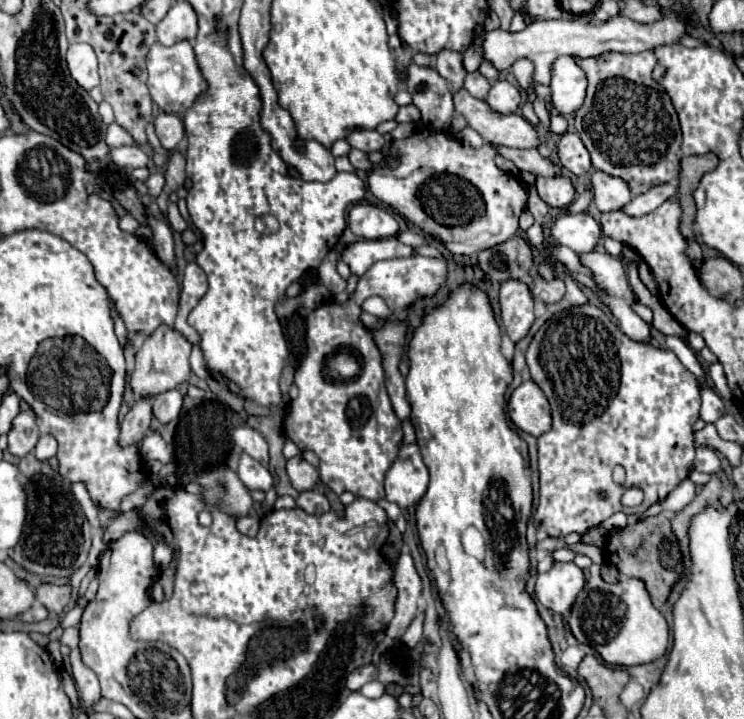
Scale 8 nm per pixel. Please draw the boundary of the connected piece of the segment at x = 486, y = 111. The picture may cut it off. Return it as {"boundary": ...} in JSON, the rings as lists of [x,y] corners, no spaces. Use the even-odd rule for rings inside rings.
{"boundary":[[[465,89],[453,93],[453,103],[455,111],[465,117],[467,125],[473,127],[485,141],[493,145],[517,149],[533,149],[541,145],[537,129],[517,113],[503,115],[491,111],[491,107],[485,101],[475,99]]]}

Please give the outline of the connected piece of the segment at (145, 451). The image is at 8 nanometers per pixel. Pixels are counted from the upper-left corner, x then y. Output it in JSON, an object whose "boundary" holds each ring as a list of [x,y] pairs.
{"boundary":[[[159,433],[147,435],[147,437],[143,439],[143,443],[141,443],[139,449],[141,449],[141,455],[143,455],[145,459],[157,459],[157,461],[161,461],[163,465],[171,461],[174,450],[173,444],[163,441]]]}

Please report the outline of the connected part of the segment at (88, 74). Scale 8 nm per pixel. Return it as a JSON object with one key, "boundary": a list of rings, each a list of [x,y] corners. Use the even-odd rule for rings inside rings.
{"boundary":[[[73,43],[67,51],[67,67],[71,77],[85,89],[91,91],[99,85],[99,73],[97,73],[97,59],[95,51],[87,43]]]}

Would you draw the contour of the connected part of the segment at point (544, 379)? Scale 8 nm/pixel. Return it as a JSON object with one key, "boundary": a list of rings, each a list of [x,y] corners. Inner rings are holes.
{"boundary":[[[585,303],[585,305],[577,305],[571,309],[565,309],[561,313],[555,313],[549,321],[545,321],[545,325],[535,333],[533,341],[529,343],[527,349],[527,365],[531,369],[531,379],[539,385],[539,389],[545,393],[545,397],[551,403],[551,413],[553,413],[553,427],[549,433],[541,435],[537,439],[539,443],[539,479],[541,479],[541,499],[539,499],[539,507],[535,509],[533,515],[533,523],[539,531],[545,531],[551,537],[565,537],[573,531],[577,533],[585,533],[591,527],[601,525],[601,521],[609,519],[613,513],[643,513],[647,507],[651,507],[657,499],[667,497],[683,479],[689,477],[691,469],[693,469],[693,459],[695,459],[695,445],[693,445],[693,423],[699,419],[699,407],[701,407],[701,395],[699,395],[699,381],[695,379],[695,375],[691,371],[687,371],[683,367],[683,363],[677,359],[677,355],[673,351],[661,349],[661,347],[653,347],[647,343],[637,343],[633,339],[629,339],[625,333],[619,331],[619,327],[615,325],[615,321],[605,315],[599,307]],[[625,463],[625,471],[627,471],[627,489],[629,487],[639,487],[643,489],[643,503],[639,507],[623,507],[621,505],[621,495],[625,491],[625,487],[619,487],[613,483],[611,473],[613,467]]]}

